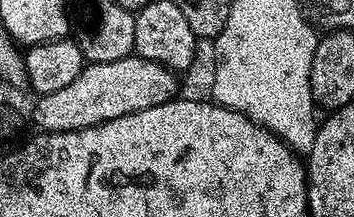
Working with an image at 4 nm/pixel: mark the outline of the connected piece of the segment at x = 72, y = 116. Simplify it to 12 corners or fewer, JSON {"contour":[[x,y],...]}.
{"contour":[[133,54],[85,63],[35,101],[40,132],[77,132],[177,96],[175,71]]}

